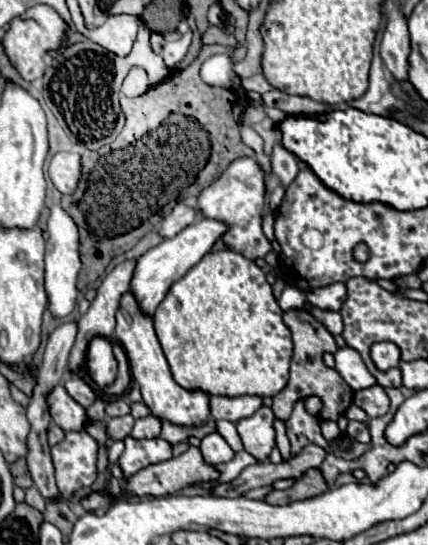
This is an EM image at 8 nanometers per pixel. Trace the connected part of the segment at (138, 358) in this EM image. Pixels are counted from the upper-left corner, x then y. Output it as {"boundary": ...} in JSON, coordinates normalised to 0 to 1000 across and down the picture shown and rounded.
{"boundary":[[[292,536],[278,550],[278,569],[269,576],[273,583],[273,602],[269,602],[269,624],[287,635],[297,657],[301,657],[301,675],[311,686],[311,697],[325,705],[334,738],[353,752],[357,763],[371,771],[390,771],[409,782],[474,782],[488,771],[493,749],[488,749],[488,727],[474,719],[442,719],[423,712],[395,679],[395,668],[386,661],[386,650],[376,642],[376,631],[362,617],[357,606],[357,587],[339,580],[320,558],[306,536]]]}

